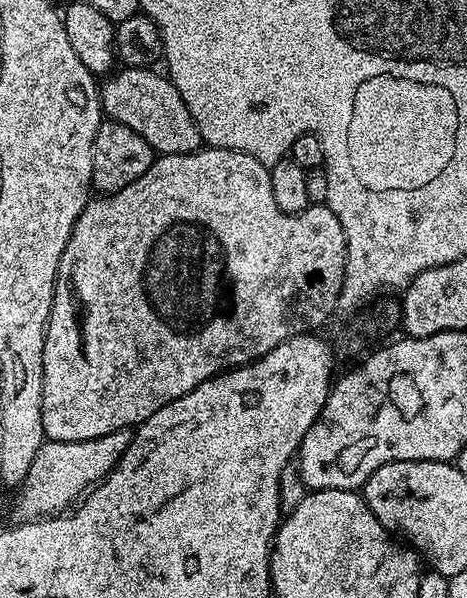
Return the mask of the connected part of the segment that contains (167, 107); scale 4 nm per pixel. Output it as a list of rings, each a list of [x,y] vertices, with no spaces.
[[[142,66],[119,68],[102,83],[99,92],[99,105],[102,113],[110,121],[125,124],[125,128],[133,128],[145,144],[149,144],[160,154],[191,154],[204,145],[201,132],[189,116],[189,108],[185,108],[185,100],[181,100],[181,92],[171,83],[170,78],[158,69]]]

